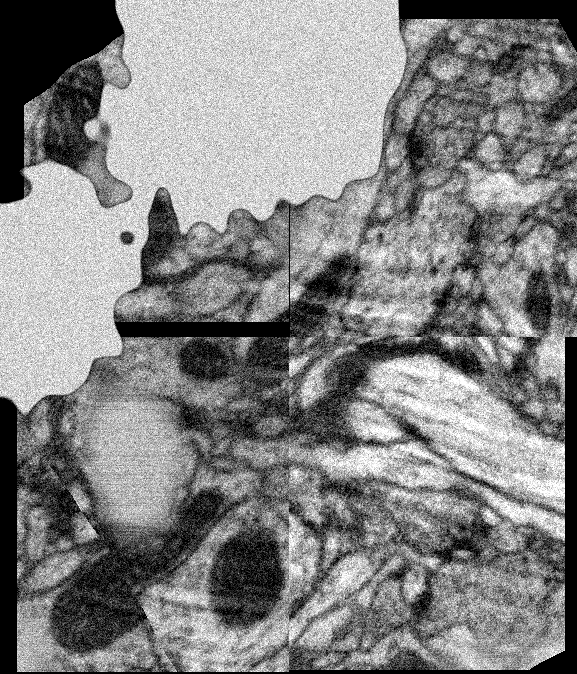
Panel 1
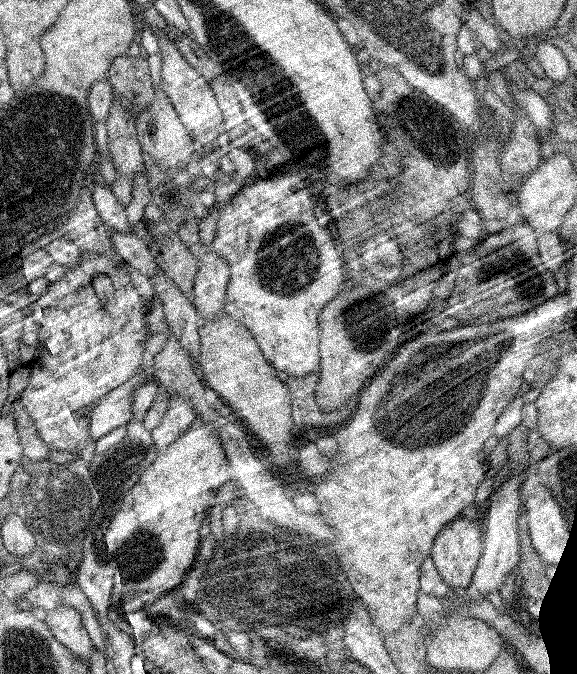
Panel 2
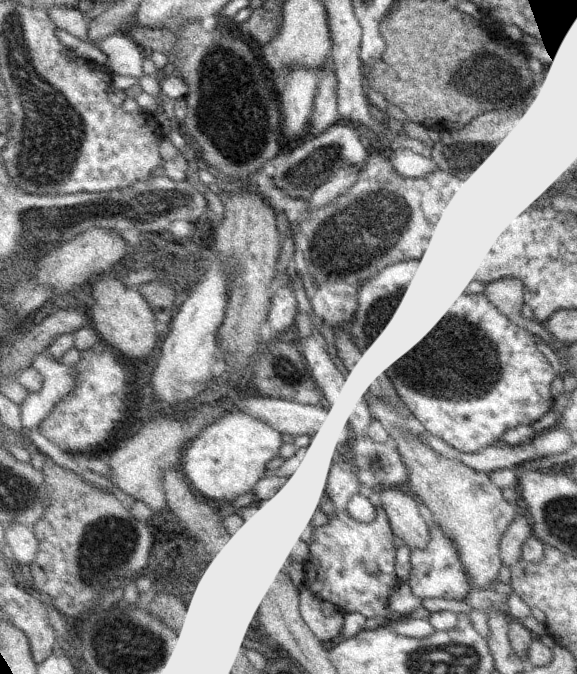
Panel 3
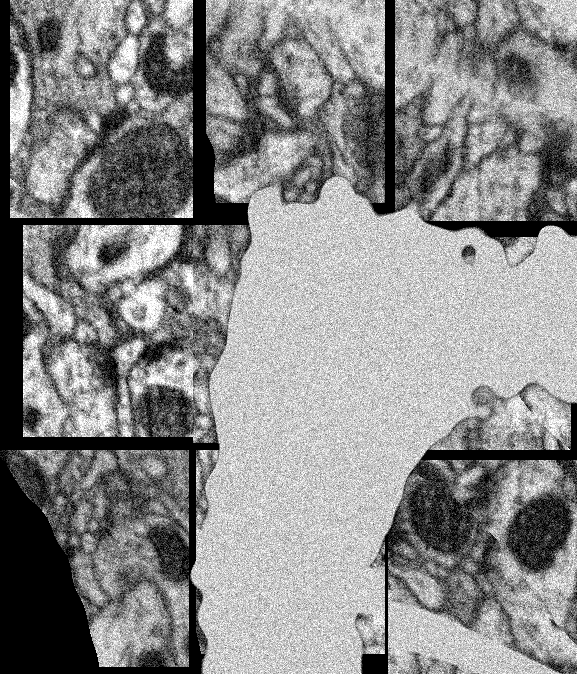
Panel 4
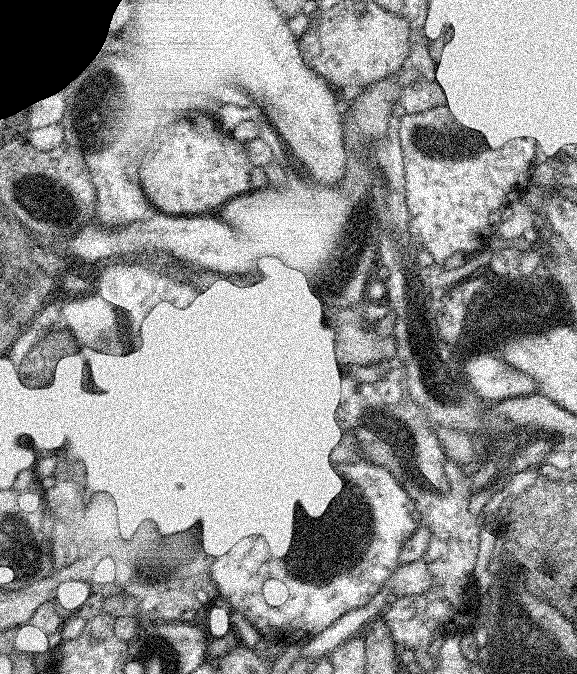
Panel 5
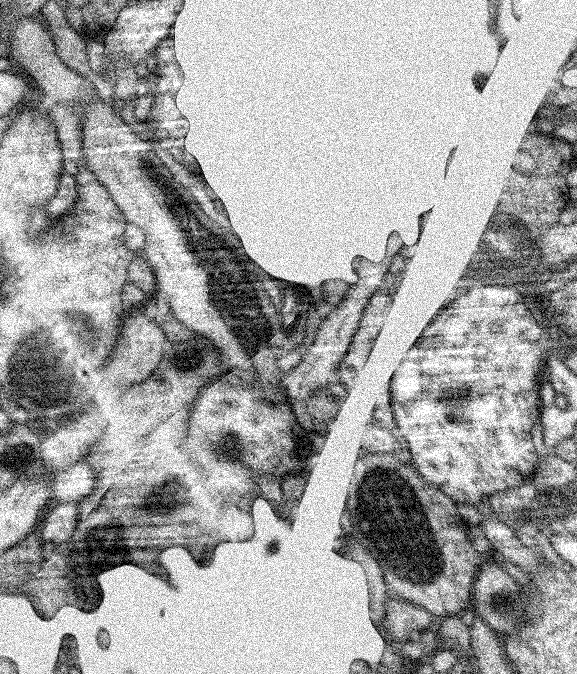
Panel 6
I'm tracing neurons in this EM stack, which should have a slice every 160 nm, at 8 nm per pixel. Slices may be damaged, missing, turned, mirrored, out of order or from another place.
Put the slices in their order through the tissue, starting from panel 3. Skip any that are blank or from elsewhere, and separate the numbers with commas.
3, 5, 1, 6, 4, 2

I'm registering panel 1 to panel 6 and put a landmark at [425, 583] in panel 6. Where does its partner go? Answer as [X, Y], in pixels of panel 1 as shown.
[62, 643]

